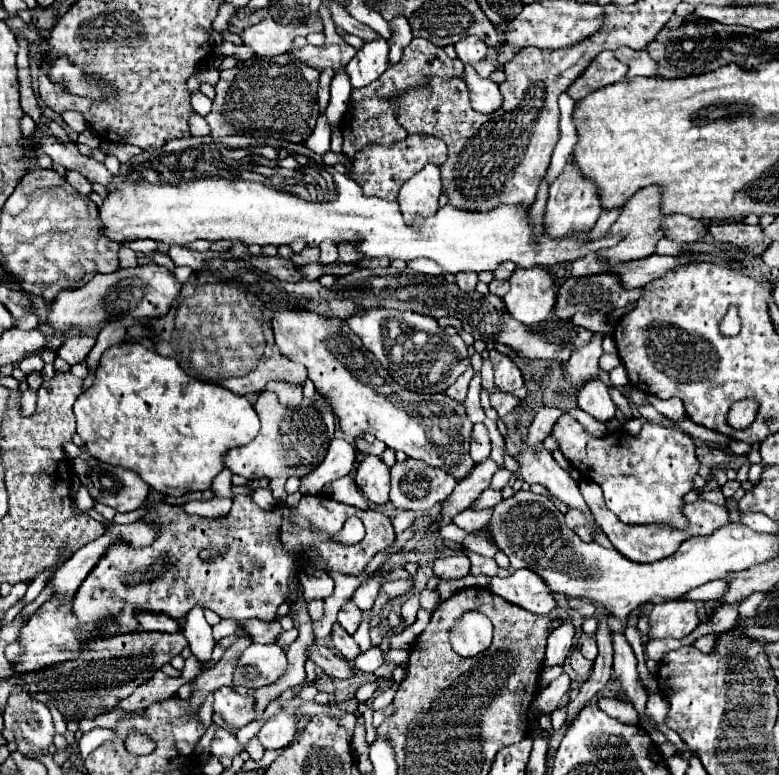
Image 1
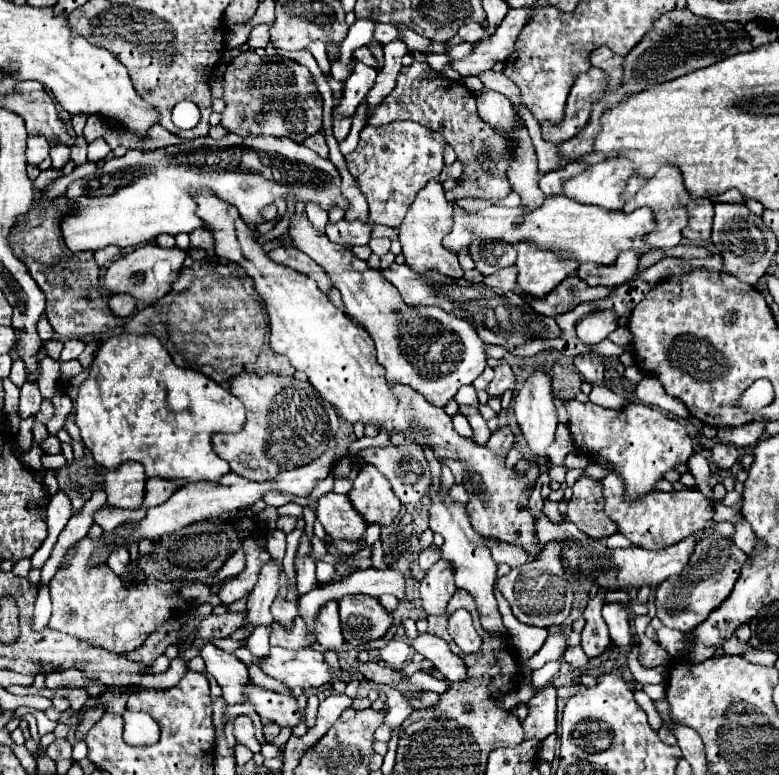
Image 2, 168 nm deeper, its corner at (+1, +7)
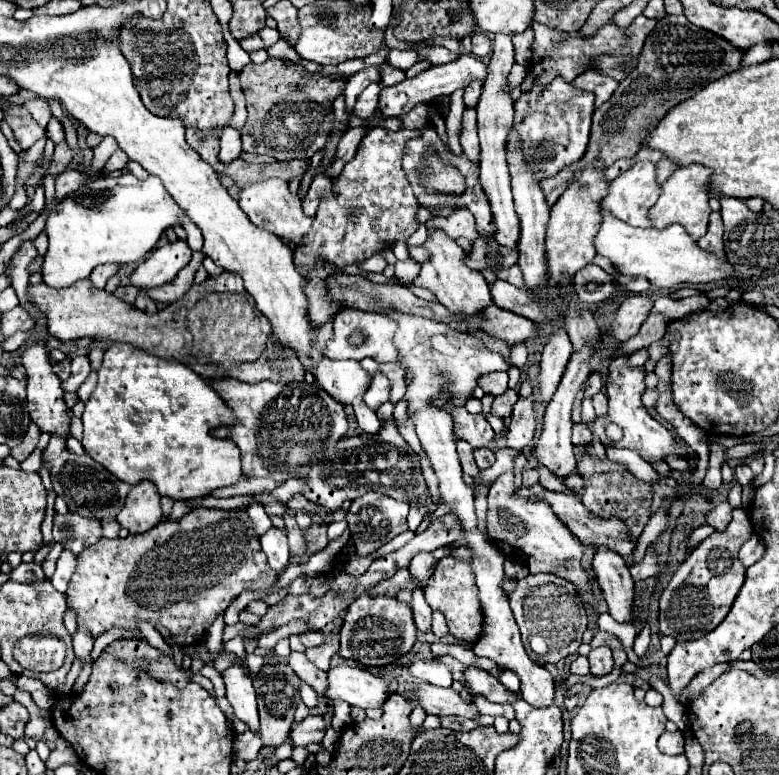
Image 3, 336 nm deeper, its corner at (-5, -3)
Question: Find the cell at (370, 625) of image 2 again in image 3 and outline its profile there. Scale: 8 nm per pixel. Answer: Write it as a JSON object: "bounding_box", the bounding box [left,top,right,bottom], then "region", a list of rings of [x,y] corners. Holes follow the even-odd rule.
{"bounding_box":[339,596,417,666],"region":[[[359,596],[345,612],[341,626],[341,648],[339,654],[343,658],[355,660],[363,666],[385,666],[401,658],[415,644],[417,628],[411,622],[411,606],[399,602],[395,598],[385,596]]]}

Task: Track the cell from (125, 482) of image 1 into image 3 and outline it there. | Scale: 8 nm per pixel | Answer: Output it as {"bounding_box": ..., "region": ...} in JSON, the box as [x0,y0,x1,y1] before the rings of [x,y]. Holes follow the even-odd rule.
{"bounding_box":[117,480,163,534],"region":[[[149,480],[135,484],[127,494],[121,512],[117,514],[117,522],[131,534],[147,532],[151,526],[157,526],[163,518],[159,498],[161,496],[157,488]]]}

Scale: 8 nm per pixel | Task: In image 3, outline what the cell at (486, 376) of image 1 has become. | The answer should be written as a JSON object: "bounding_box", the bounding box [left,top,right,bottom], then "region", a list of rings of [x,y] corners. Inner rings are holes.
{"bounding_box":[479,372,507,394],"region":[[[495,372],[495,374],[489,374],[489,376],[483,376],[479,380],[479,386],[487,392],[487,394],[503,394],[507,390],[507,372]],[[487,378],[487,384],[483,384],[483,380]]]}

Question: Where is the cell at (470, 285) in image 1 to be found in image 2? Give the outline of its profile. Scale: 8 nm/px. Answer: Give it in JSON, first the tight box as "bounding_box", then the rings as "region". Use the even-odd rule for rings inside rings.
{"bounding_box":[399,180,463,278],"region":[[[431,180],[415,198],[415,202],[411,204],[401,228],[399,228],[399,242],[403,246],[403,256],[405,256],[405,264],[409,268],[413,268],[415,272],[433,272],[437,270],[443,276],[449,278],[463,278],[463,270],[459,266],[457,254],[449,252],[447,248],[443,248],[441,240],[445,238],[445,232],[449,232],[449,228],[453,226],[453,206],[447,202],[445,198],[445,190],[439,182]]]}

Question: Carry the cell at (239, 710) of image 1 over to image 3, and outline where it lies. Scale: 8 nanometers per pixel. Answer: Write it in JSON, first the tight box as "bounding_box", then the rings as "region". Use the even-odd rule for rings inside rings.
{"bounding_box":[291,716,325,746],"region":[[[307,716],[301,722],[291,724],[291,740],[295,746],[307,746],[311,742],[319,744],[325,734],[325,720],[321,716]]]}

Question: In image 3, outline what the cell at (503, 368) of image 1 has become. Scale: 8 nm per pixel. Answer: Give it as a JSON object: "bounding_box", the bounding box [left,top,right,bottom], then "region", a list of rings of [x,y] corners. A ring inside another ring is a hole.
{"bounding_box":[491,388,519,418],"region":[[[509,388],[505,394],[495,396],[493,406],[491,406],[491,414],[499,416],[499,418],[509,418],[509,416],[511,416],[511,408],[513,408],[513,404],[515,404],[517,400],[519,400],[517,390],[515,390],[515,388]]]}

